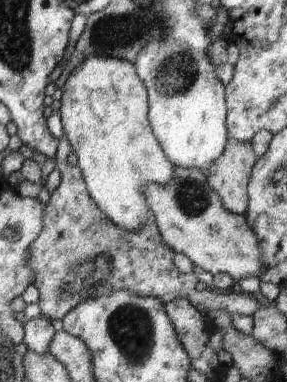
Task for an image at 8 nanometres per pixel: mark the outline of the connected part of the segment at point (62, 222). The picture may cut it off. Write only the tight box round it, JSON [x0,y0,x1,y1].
[27,139,261,321]

